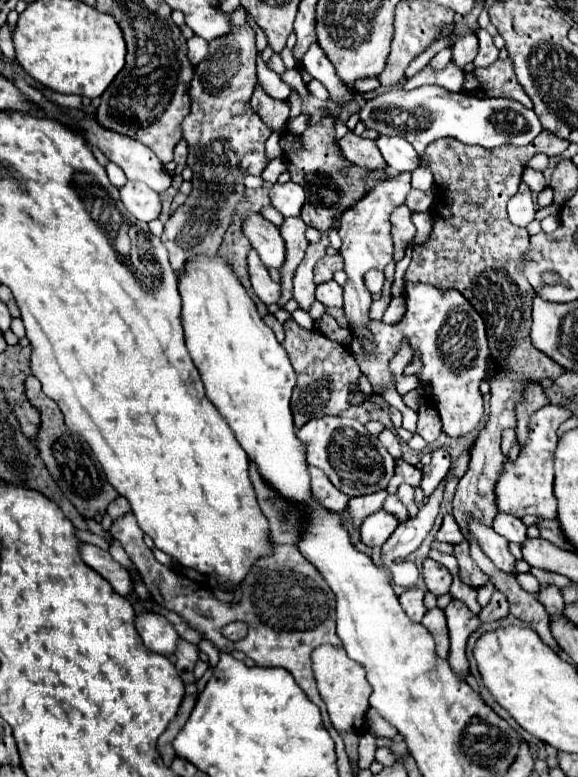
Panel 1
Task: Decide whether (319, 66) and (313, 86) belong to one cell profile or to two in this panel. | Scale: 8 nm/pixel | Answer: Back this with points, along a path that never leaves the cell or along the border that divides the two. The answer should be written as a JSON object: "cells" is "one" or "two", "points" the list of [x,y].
{"cells":"two","points":[[314,79],[317,79],[318,81],[321,81],[324,84],[324,87],[326,87],[326,89],[328,90],[329,98]]}

